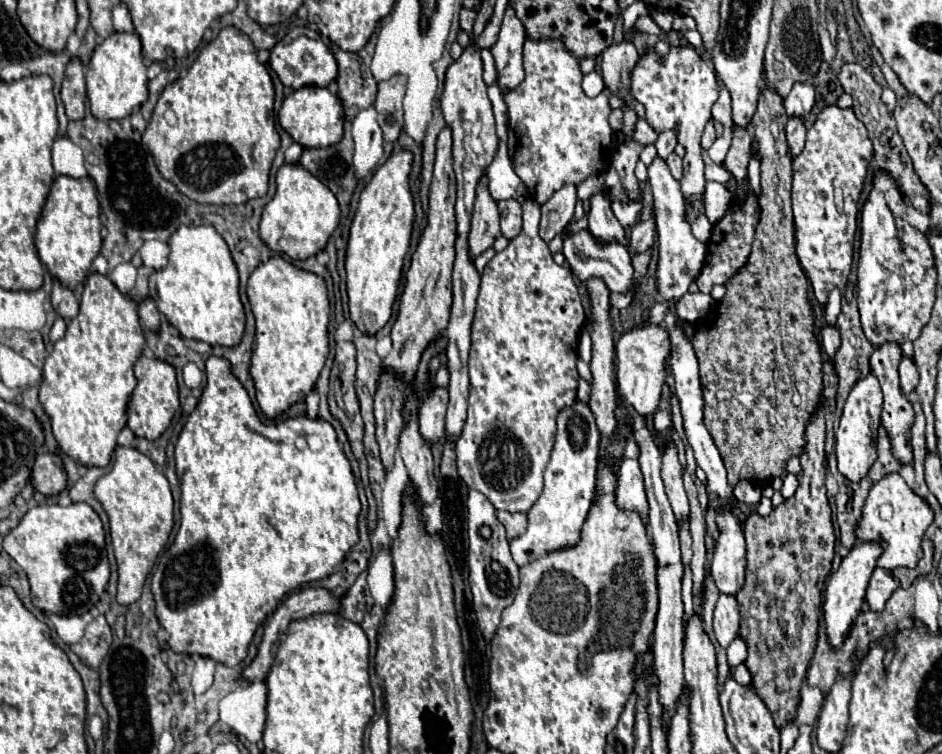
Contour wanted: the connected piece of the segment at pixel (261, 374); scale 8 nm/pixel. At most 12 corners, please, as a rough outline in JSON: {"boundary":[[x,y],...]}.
{"boundary":[[279,254],[247,284],[251,376],[275,418],[329,354],[321,276]]}

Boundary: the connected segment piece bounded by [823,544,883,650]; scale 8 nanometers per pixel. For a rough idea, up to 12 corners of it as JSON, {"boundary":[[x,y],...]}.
{"boundary":[[855,544],[831,574],[823,620],[839,650],[879,558],[879,544]]}

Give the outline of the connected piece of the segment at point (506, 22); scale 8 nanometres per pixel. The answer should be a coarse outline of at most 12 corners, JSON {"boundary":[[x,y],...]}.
{"boundary":[[507,4],[489,48],[501,88],[523,82],[525,28]]}

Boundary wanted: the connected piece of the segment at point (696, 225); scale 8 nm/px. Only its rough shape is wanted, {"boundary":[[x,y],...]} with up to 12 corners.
{"boundary":[[699,214],[691,228],[699,242],[711,238],[711,222]]}

